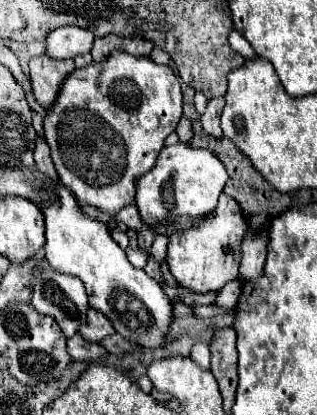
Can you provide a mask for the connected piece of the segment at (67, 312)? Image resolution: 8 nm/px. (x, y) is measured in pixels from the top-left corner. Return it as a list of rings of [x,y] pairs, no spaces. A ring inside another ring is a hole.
[[[46,263],[32,277],[32,289],[34,289],[34,295],[32,295],[30,303],[34,305],[34,309],[44,315],[54,317],[58,321],[62,333],[66,337],[72,337],[78,331],[78,327],[84,323],[86,311],[88,311],[88,299],[86,299],[86,291],[84,291],[84,285],[80,283],[80,279],[60,275],[56,271],[52,271],[52,267],[48,267],[48,263]]]

